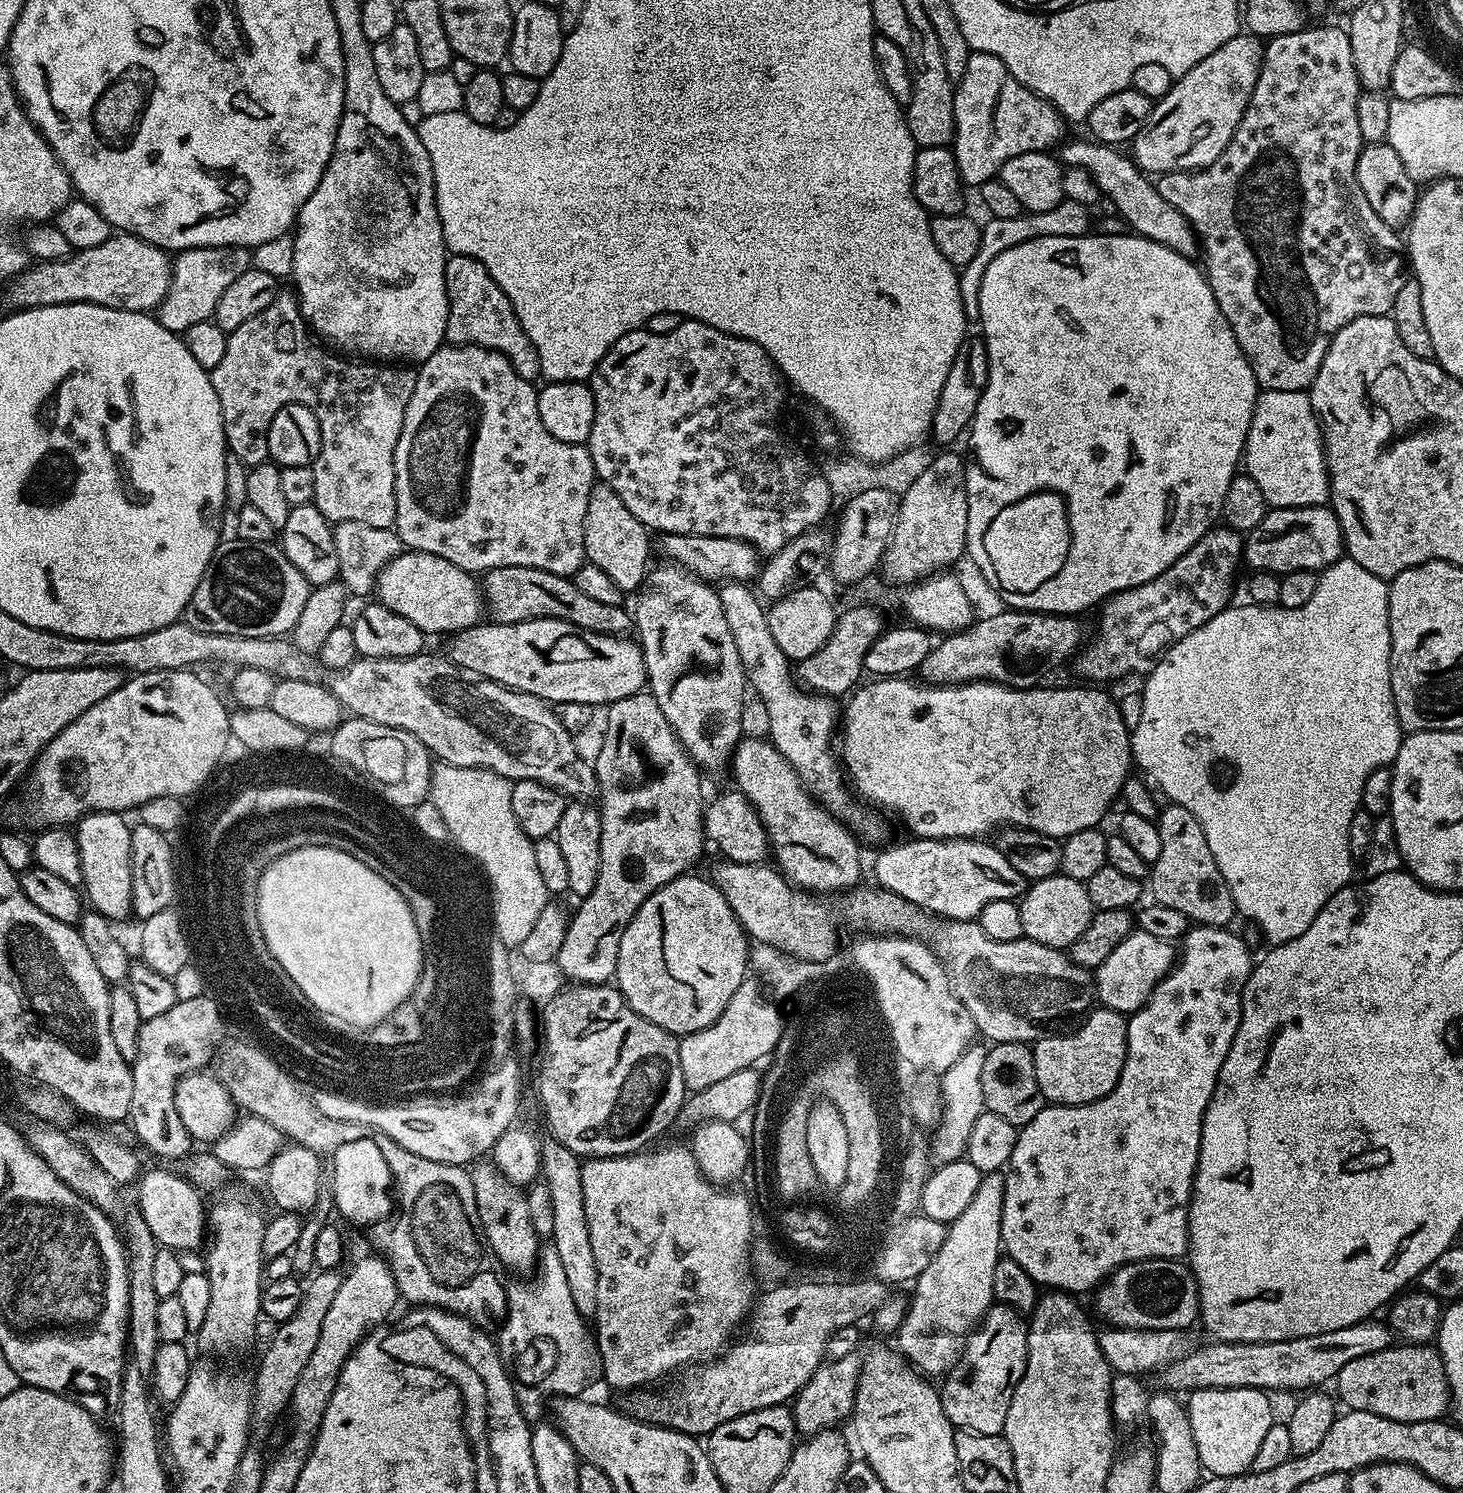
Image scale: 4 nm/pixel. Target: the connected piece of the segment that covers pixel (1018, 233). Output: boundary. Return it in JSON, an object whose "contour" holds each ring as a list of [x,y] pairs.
{"contour":[[[1064,199],[1054,206],[1054,210],[1042,210],[1041,212],[1024,212],[1016,218],[991,217],[983,221],[978,242],[978,254],[966,262],[964,268],[959,269],[960,293],[962,294],[962,306],[969,321],[976,322],[980,319],[980,307],[978,306],[978,294],[980,293],[980,279],[986,274],[986,266],[1002,254],[1002,250],[1010,250],[1010,246],[1022,246],[1022,242],[1034,238],[1074,238],[1075,236],[1087,236],[1092,224],[1092,216],[1089,205],[1082,202]]]}

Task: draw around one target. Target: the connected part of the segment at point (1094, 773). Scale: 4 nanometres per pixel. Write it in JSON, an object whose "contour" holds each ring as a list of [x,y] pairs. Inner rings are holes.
{"contour":[[[903,676],[869,679],[868,685],[865,683],[857,687],[847,697],[848,705],[845,708],[843,705],[842,723],[838,728],[838,756],[855,795],[865,805],[883,810],[889,817],[897,816],[912,831],[909,833],[913,837],[921,840],[967,840],[988,834],[984,832],[1001,826],[1029,828],[1057,838],[1078,834],[1078,830],[1094,828],[1101,823],[1099,820],[1107,814],[1108,807],[1115,800],[1117,803],[1124,791],[1124,783],[1130,779],[1131,772],[1128,771],[1133,771],[1134,768],[1130,724],[1129,721],[1128,724],[1124,721],[1119,706],[1100,689],[1103,687],[1011,688],[1005,684],[991,684],[988,680],[975,680],[969,684],[926,684],[913,680]]]}

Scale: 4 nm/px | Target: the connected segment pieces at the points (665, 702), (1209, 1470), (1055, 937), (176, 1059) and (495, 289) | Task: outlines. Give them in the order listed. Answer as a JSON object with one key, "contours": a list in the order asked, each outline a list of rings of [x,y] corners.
{"contours":[[[[671,562],[663,563],[658,565],[657,568],[655,565],[648,575],[644,577],[643,585],[635,597],[637,600],[636,612],[634,608],[634,632],[637,632],[635,635],[638,637],[638,643],[644,655],[646,688],[658,702],[658,710],[662,710],[662,714],[666,714],[666,722],[674,730],[674,734],[679,738],[681,746],[684,747],[684,751],[692,759],[693,764],[705,773],[720,772],[723,768],[725,771],[729,767],[736,745],[742,739],[743,690],[746,687],[742,658],[738,658],[738,646],[734,646],[734,634],[730,634],[730,626],[726,626],[726,614],[722,614],[722,602],[720,601],[719,591],[709,581],[701,580],[699,576],[695,576],[693,572],[687,572],[680,565]]],[[[1207,1388],[1187,1397],[1190,1430],[1194,1434],[1194,1443],[1198,1446],[1201,1469],[1208,1476],[1243,1476],[1251,1469],[1264,1435],[1274,1423],[1272,1404],[1268,1400],[1271,1400],[1269,1393],[1260,1388]]],[[[1063,874],[1031,881],[1024,895],[1019,897],[1018,907],[1022,914],[1024,936],[1042,946],[1061,950],[1071,948],[1078,934],[1090,926],[1094,911],[1085,881]]],[[[177,1000],[174,1006],[170,1006],[170,1010],[166,1010],[166,1014],[158,1014],[158,1018],[150,1018],[141,1026],[138,1034],[137,1058],[131,1062],[134,1095],[130,1097],[128,1120],[135,1139],[137,1141],[140,1139],[154,1155],[173,1156],[174,1159],[183,1161],[193,1151],[193,1138],[186,1130],[186,1126],[182,1126],[182,1118],[178,1118],[178,1110],[174,1106],[174,1090],[176,1083],[188,1073],[207,1069],[213,1063],[214,1049],[225,1039],[224,1028],[226,1032],[221,1008],[208,1000]]],[[[449,255],[444,277],[448,295],[445,341],[452,346],[477,344],[480,348],[493,348],[506,357],[522,378],[539,381],[538,350],[534,350],[534,342],[526,338],[526,330],[522,330],[514,314],[514,306],[510,306],[510,298],[506,298],[506,294],[502,294],[502,286],[490,278],[490,270],[469,256]]]]}

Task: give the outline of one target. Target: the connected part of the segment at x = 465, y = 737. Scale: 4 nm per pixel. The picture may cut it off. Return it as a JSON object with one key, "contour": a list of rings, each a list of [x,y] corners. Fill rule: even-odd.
{"contour":[[[421,654],[410,658],[359,657],[351,666],[336,670],[326,680],[326,687],[336,695],[338,702],[348,708],[353,717],[378,722],[382,726],[394,726],[406,730],[428,748],[437,761],[462,766],[485,768],[497,772],[507,780],[533,780],[556,788],[563,796],[576,802],[584,802],[597,791],[596,769],[580,757],[573,733],[558,722],[555,711],[534,694],[504,688],[492,680],[470,678],[469,673],[456,667],[451,660]]]}

